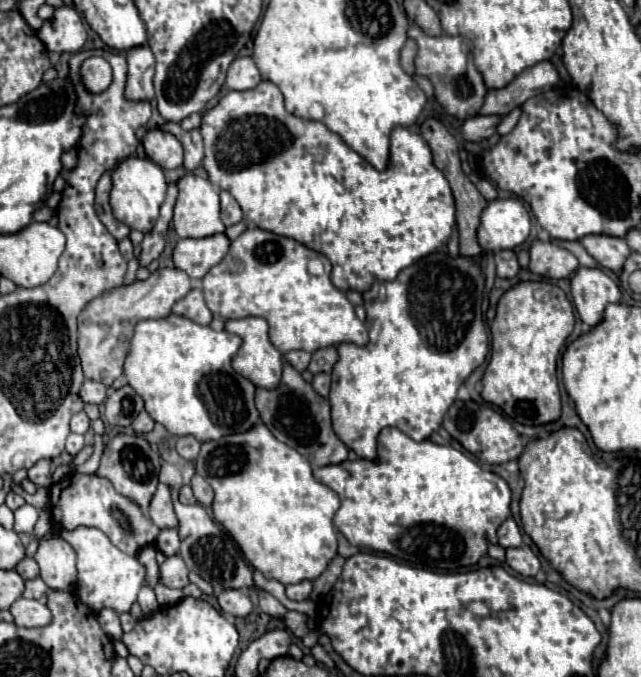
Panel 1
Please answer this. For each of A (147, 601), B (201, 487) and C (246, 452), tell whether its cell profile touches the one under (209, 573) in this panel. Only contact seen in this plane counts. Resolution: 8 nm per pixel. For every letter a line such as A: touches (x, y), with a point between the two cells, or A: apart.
A: apart
B: touches (202, 505)
C: touches (232, 537)

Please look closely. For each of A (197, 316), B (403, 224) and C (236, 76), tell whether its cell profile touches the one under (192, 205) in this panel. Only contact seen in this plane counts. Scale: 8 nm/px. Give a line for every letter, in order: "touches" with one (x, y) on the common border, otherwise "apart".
A: apart
B: touches (211, 182)
C: apart

